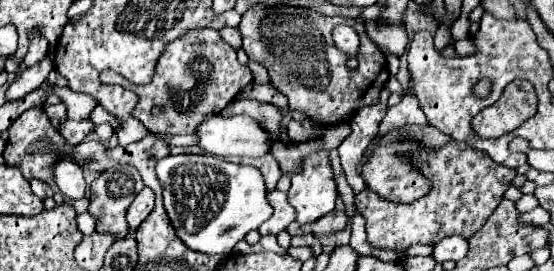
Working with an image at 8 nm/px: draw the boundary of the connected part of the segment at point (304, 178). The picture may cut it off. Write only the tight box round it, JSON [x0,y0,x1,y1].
[287,150,337,224]

